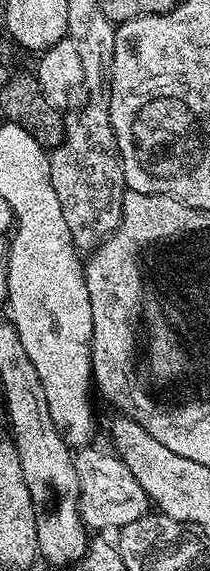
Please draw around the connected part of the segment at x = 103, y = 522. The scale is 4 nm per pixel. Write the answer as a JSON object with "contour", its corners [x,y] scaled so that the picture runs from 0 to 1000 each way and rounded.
{"contour":[[[400,781],[357,793],[352,811],[371,834],[381,905],[405,925],[538,925],[567,928],[657,907],[710,902],[714,877],[695,858],[657,848],[586,807],[529,790],[471,792],[457,785]]]}

